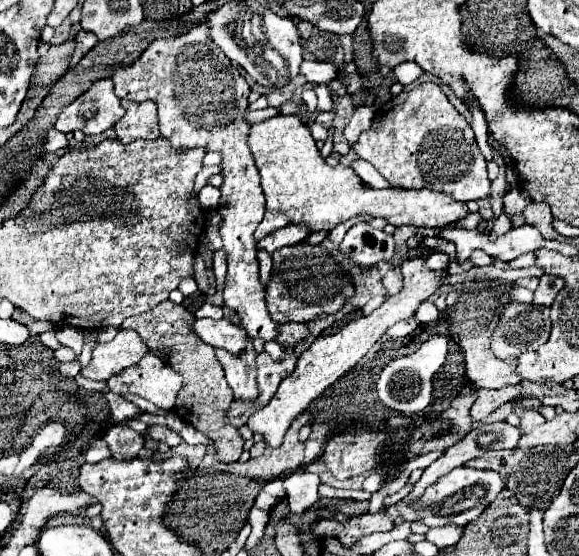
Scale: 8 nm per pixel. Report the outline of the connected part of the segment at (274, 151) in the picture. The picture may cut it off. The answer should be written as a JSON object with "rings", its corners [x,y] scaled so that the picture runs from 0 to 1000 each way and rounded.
{"rings":[[[475,209],[458,219],[434,223],[427,259],[451,309],[451,335],[461,356],[458,392],[437,421],[440,435],[478,417],[482,410],[492,410],[496,403],[523,403],[537,417],[551,417],[572,414],[620,385],[665,392],[679,406],[710,403],[720,410],[765,410],[810,385],[810,378],[796,363],[772,360],[772,353],[765,353],[762,345],[686,338],[648,342],[630,335],[603,299],[585,295],[572,302],[551,281],[544,252],[534,230],[520,223],[516,209]]]}

